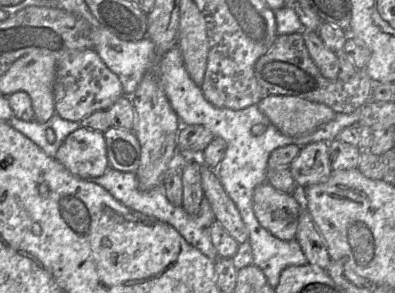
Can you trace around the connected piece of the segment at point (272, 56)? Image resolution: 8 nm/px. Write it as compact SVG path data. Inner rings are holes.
M301 31L278 35L270 49L255 63L254 74L265 95L297 96L324 104L336 114L352 113L370 100L373 90L373 80L365 68L357 69L347 81L323 77L309 55Z

